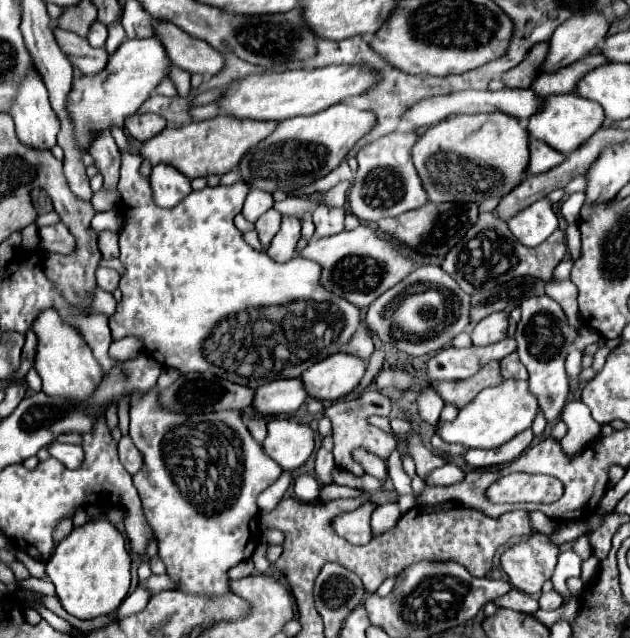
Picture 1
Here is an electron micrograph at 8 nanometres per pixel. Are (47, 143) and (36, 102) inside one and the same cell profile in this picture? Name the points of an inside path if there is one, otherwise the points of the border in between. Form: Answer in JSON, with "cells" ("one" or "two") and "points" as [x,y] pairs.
{"cells":"one","points":[[44,121]]}

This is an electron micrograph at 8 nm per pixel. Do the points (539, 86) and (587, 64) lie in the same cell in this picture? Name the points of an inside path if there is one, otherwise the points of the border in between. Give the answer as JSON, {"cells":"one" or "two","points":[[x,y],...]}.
{"cells":"one","points":[[563,77]]}

